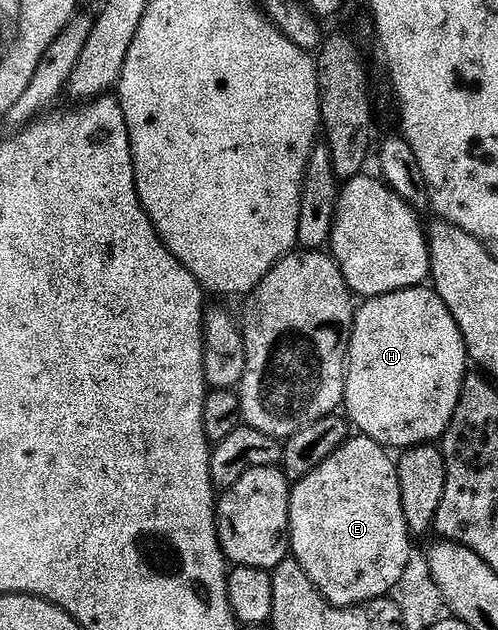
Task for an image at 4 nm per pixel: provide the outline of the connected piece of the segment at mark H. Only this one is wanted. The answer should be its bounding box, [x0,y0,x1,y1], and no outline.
[343,285,469,445]

